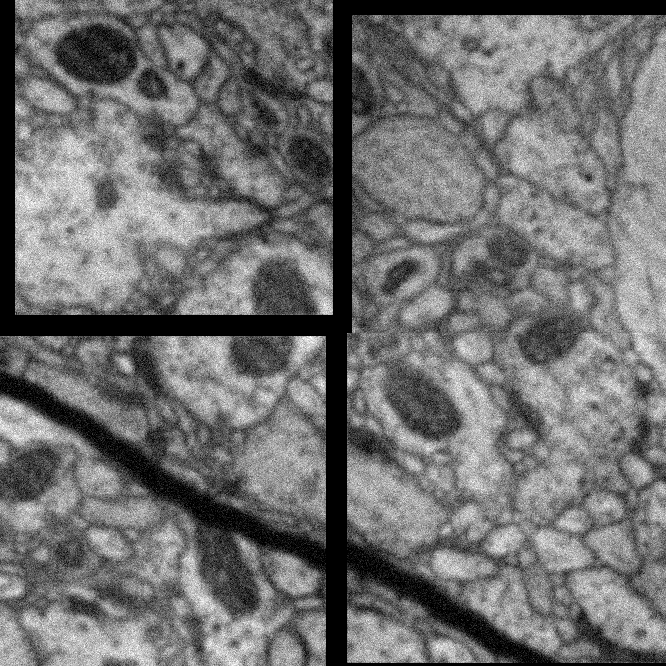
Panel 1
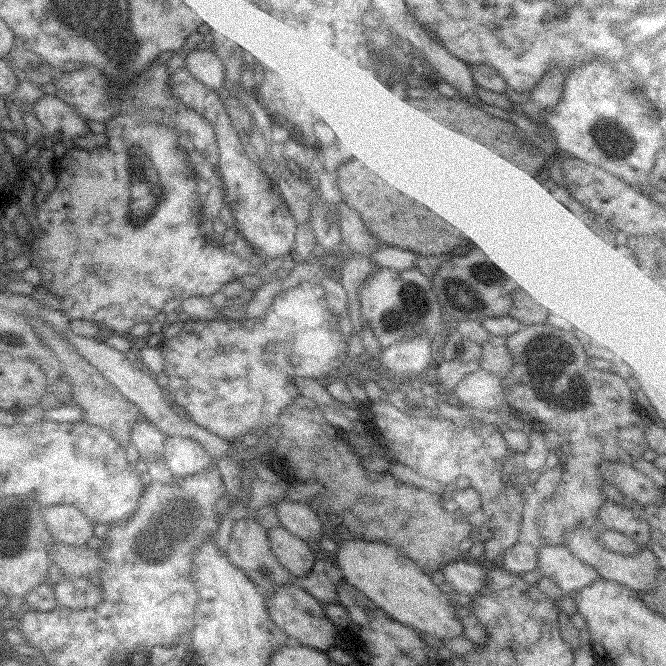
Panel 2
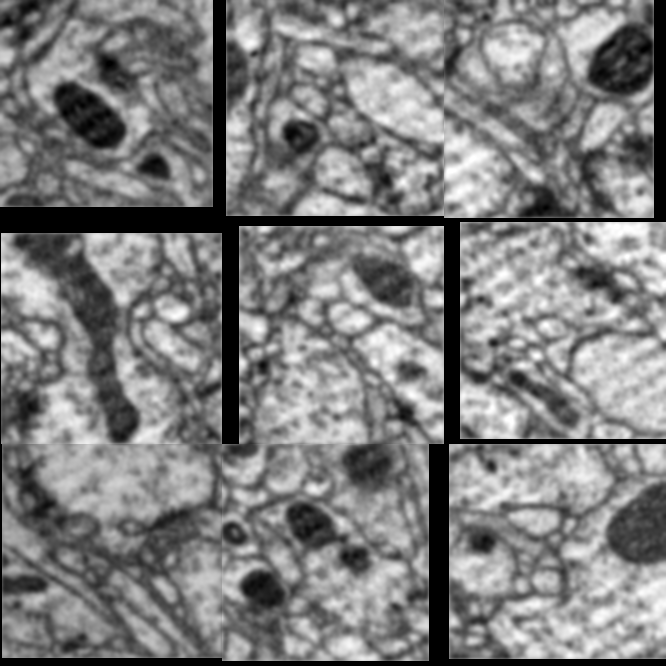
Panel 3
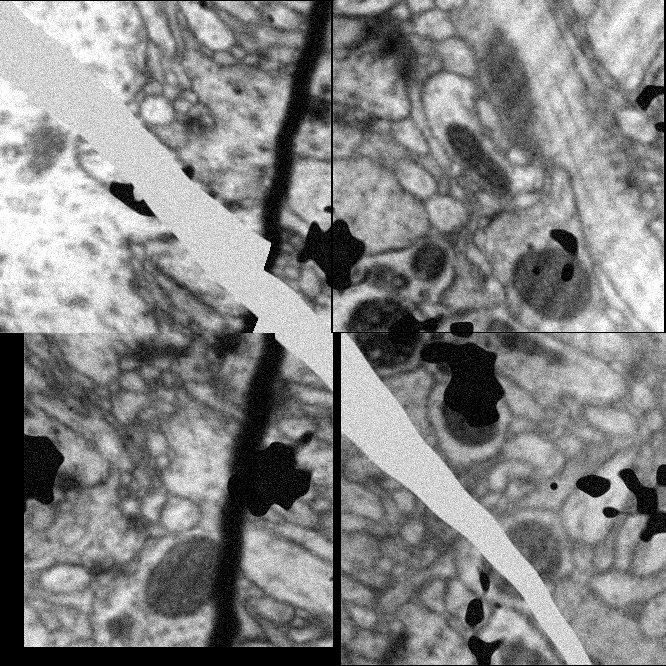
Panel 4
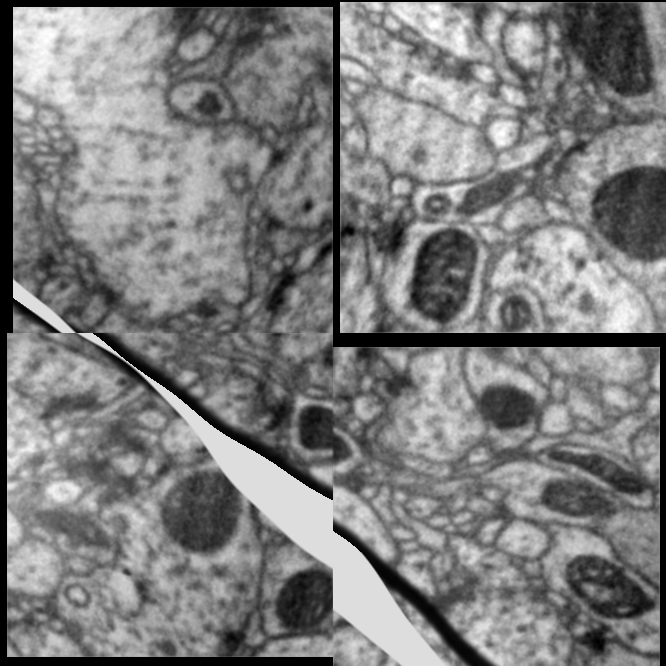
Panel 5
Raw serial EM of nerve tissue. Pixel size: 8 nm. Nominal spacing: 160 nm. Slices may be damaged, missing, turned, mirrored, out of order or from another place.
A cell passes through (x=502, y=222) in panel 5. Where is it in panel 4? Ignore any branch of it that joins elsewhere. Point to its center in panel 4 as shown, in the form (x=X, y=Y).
(x=467, y=292)

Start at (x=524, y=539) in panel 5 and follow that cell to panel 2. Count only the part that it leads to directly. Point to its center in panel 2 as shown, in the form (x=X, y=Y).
(x=556, y=562)

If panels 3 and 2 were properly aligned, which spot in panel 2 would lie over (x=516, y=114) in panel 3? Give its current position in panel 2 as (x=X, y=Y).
(x=294, y=355)

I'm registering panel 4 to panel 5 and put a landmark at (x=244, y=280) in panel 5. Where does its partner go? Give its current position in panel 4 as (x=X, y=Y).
(x=150, y=329)

